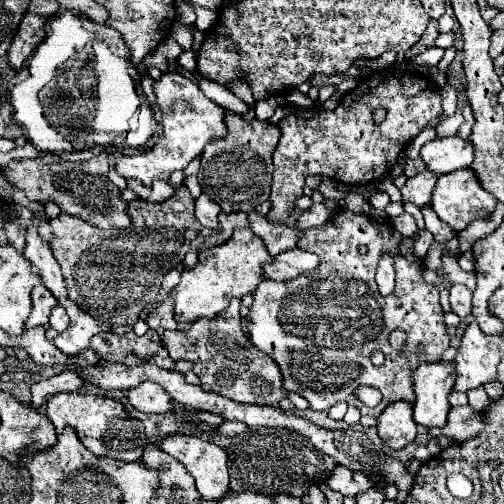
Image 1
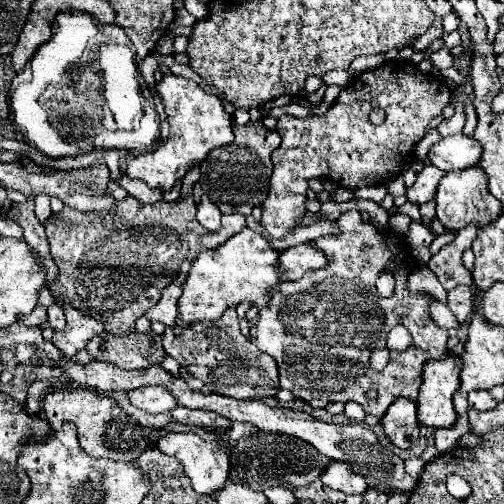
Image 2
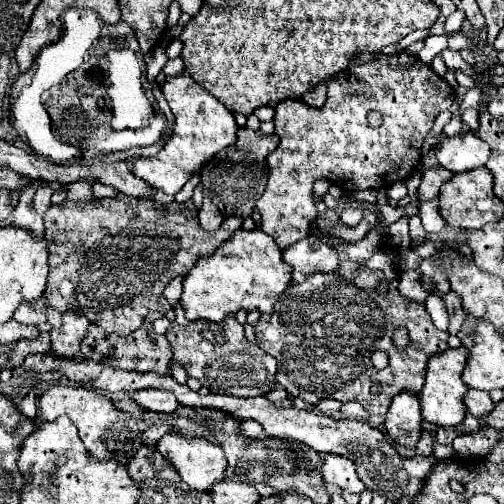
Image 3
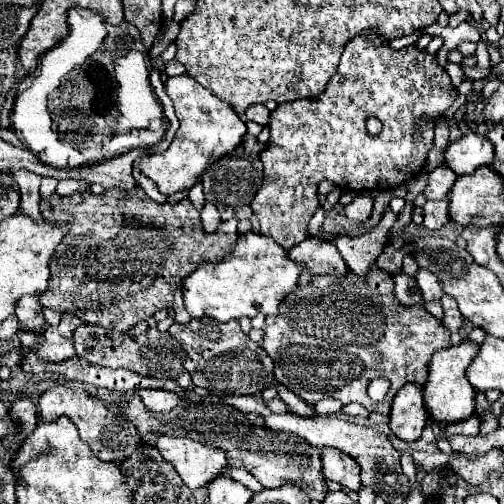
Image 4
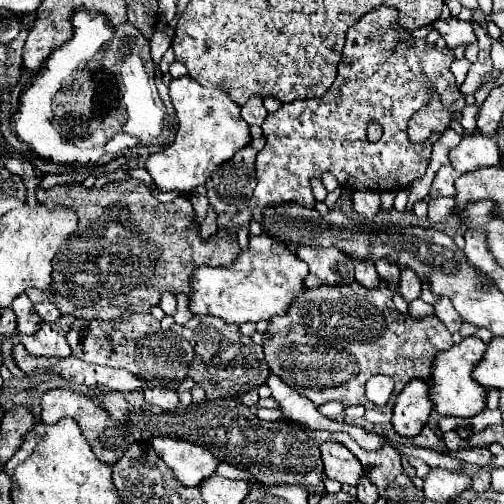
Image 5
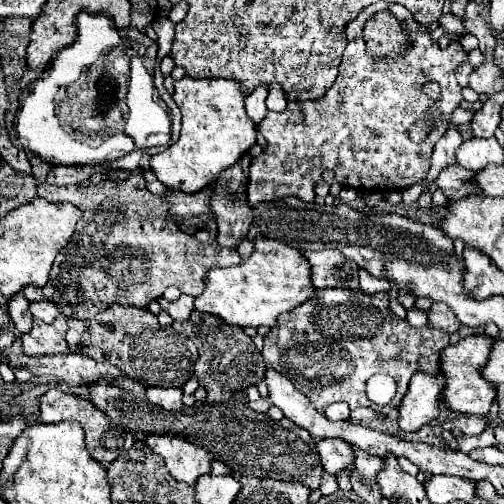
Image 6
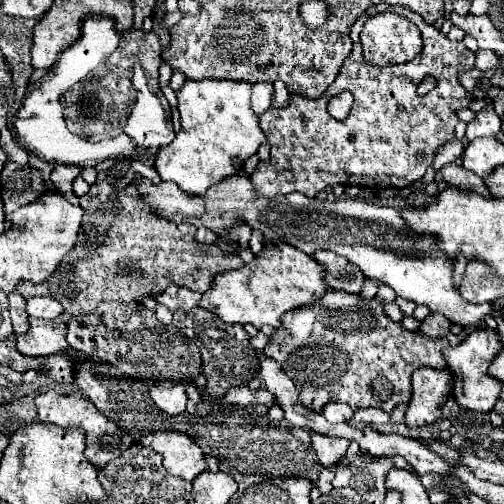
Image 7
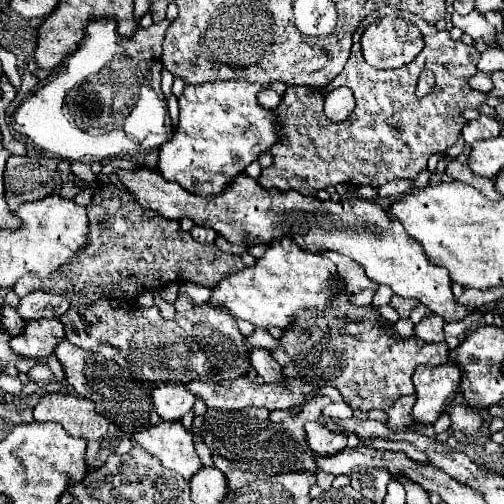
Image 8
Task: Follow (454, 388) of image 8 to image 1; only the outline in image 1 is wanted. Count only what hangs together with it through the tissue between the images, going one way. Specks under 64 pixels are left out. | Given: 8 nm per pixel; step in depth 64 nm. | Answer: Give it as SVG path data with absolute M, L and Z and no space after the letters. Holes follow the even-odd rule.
M400 400L392 402L378 418L378 434L390 448L400 450L414 442L418 424L412 420L412 414L412 404Z

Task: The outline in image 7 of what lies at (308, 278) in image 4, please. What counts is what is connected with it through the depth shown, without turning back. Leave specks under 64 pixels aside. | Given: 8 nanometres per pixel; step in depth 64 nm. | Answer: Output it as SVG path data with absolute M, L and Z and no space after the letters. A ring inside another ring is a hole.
M320 250L314 254L314 258L328 268L328 286L336 290L346 290L350 294L358 294L364 284L364 274L360 268L356 268L350 260L344 256L338 256L332 250Z

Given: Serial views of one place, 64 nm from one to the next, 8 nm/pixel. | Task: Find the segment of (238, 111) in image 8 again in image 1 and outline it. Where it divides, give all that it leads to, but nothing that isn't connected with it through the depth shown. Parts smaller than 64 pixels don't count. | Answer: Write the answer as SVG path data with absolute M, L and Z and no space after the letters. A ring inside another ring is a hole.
M166 72L158 82L154 82L154 94L158 98L158 106L162 110L162 124L164 124L164 132L160 140L148 152L116 160L116 170L120 176L124 176L126 180L136 178L144 184L152 184L154 180L168 182L172 172L184 170L194 158L202 156L206 144L228 136L224 110L216 102L208 100L190 78L182 74Z

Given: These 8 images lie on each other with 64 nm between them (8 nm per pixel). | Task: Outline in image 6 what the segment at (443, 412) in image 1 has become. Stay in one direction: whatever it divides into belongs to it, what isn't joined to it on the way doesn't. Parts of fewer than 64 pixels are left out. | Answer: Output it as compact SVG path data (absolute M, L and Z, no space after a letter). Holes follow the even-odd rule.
M478 332L472 336L466 336L456 346L444 348L440 360L442 360L442 372L446 376L446 390L442 394L442 400L448 404L448 408L464 414L476 414L486 416L490 410L490 404L496 400L496 388L488 384L488 380L482 378L482 368L488 362L490 350L492 350L494 338Z

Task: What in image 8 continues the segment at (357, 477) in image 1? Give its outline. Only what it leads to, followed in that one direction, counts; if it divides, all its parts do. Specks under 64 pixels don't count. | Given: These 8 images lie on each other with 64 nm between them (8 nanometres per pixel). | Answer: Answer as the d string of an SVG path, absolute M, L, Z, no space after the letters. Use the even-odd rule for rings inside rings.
M320 420L306 422L304 428L306 428L308 446L310 446L316 454L330 456L330 454L336 454L336 452L340 452L342 448L346 448L346 436L340 434L340 432L336 432L336 430L326 428Z

